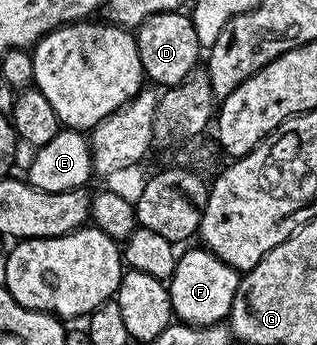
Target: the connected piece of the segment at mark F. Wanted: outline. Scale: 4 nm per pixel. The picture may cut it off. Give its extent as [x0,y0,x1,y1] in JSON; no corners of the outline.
[167,246,242,328]

